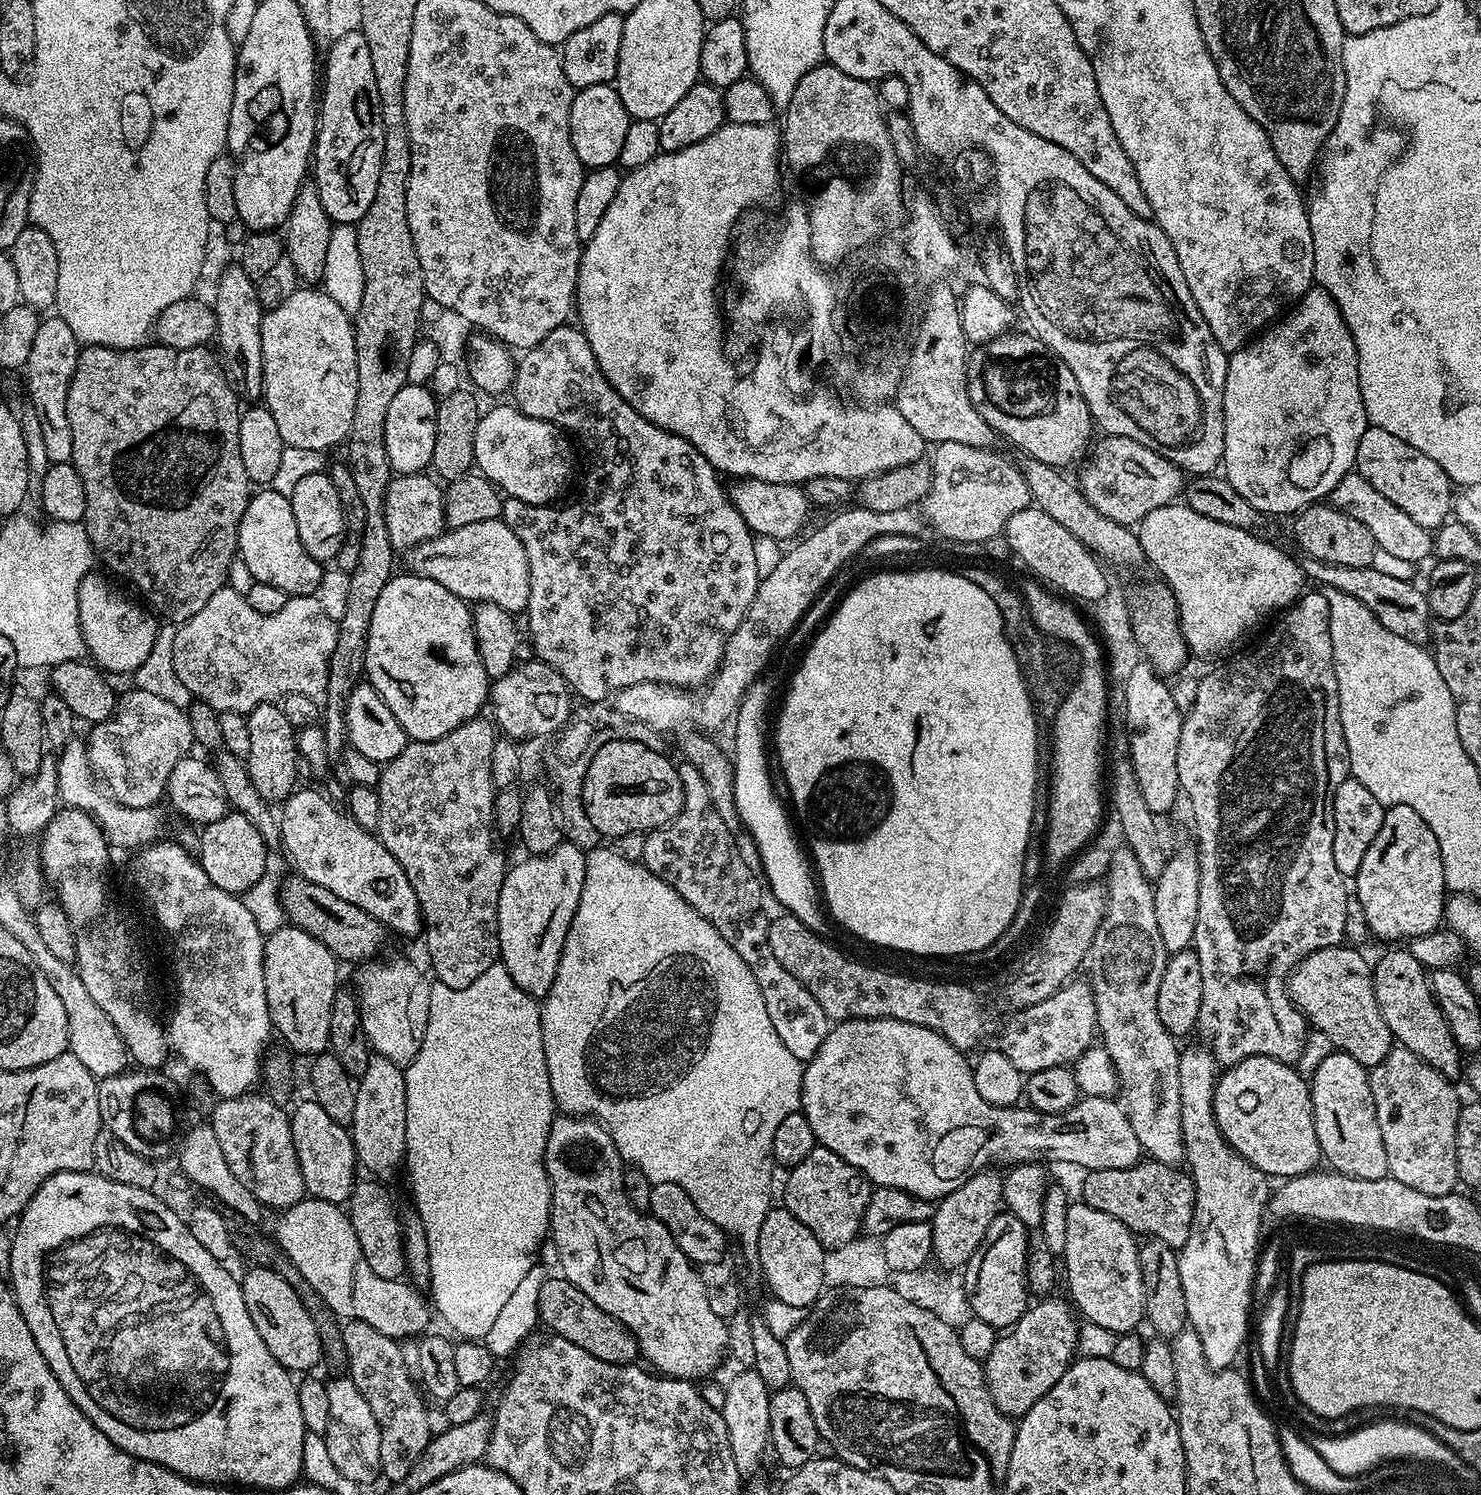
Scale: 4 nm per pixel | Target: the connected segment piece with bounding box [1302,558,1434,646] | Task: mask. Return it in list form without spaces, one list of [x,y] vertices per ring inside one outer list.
[[[1311,558],[1305,559],[1302,567],[1305,577],[1309,581],[1317,580],[1320,583],[1317,585],[1323,586],[1324,588],[1333,588],[1344,594],[1350,594],[1350,598],[1362,602],[1366,606],[1366,610],[1370,610],[1370,614],[1374,614],[1374,618],[1378,618],[1378,622],[1382,622],[1382,626],[1386,626],[1386,630],[1390,630],[1390,634],[1398,634],[1398,638],[1406,638],[1406,642],[1414,642],[1421,646],[1427,645],[1431,641],[1434,617],[1428,605],[1427,595],[1423,591],[1419,592],[1415,588],[1415,583],[1412,580],[1391,577],[1390,574],[1384,574],[1380,569],[1371,566],[1366,568],[1334,566],[1333,564],[1327,564],[1321,560]]]

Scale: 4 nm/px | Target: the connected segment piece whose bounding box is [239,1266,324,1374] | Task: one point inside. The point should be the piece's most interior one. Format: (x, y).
(285, 1322)

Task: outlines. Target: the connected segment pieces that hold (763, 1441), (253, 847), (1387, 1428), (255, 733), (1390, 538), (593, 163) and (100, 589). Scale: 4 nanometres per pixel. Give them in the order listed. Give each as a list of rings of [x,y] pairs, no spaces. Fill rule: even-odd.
[[[754,1369],[739,1371],[728,1384],[724,1402],[720,1404],[723,1420],[726,1422],[731,1453],[734,1454],[735,1466],[743,1479],[757,1477],[762,1466],[764,1452],[767,1453],[770,1441],[770,1396],[771,1391],[760,1374]]]
[[[230,810],[225,816],[203,825],[201,832],[204,833],[200,836],[198,859],[214,886],[233,894],[243,894],[249,892],[264,877],[264,870],[270,864],[270,848],[265,844],[262,834],[258,834],[254,822],[250,822],[250,818]]]
[[[1382,1420],[1368,1426],[1367,1424],[1361,1425],[1356,1430],[1341,1436],[1311,1435],[1308,1442],[1310,1447],[1324,1459],[1328,1467],[1332,1468],[1334,1472],[1346,1476],[1365,1475],[1368,1473],[1366,1471],[1390,1460],[1404,1462],[1400,1460],[1412,1458],[1438,1466],[1446,1466],[1448,1470],[1455,1469],[1452,1467],[1457,1467],[1461,1463],[1458,1456],[1440,1439],[1434,1438],[1428,1431],[1410,1422],[1404,1424],[1392,1420]]]
[[[275,703],[259,704],[252,712],[247,713],[246,722],[250,733],[250,754],[246,757],[246,763],[251,781],[269,803],[281,803],[295,791],[298,782],[297,731],[286,718],[282,708]]]
[[[1354,470],[1347,472],[1342,482],[1338,482],[1338,486],[1331,494],[1330,504],[1331,507],[1342,510],[1342,514],[1350,514],[1350,518],[1362,522],[1362,526],[1370,530],[1377,548],[1386,550],[1387,553],[1402,558],[1403,561],[1416,566],[1421,563],[1420,560],[1433,555],[1433,533],[1418,526],[1418,522],[1414,522],[1414,518],[1410,518],[1406,510],[1398,510],[1398,506],[1394,506],[1390,498],[1382,498],[1382,494],[1378,494],[1378,490],[1374,490],[1374,486],[1370,486],[1370,482],[1366,482],[1366,478],[1362,478]]]
[[[612,84],[582,88],[573,95],[570,106],[570,142],[574,142],[574,154],[578,154],[585,169],[611,168],[619,161],[629,123],[626,106],[622,106],[622,98]]]
[[[89,574],[82,578],[78,586],[78,618],[87,655],[92,655],[89,656],[91,663],[108,674],[135,674],[146,662],[156,640],[158,620],[151,611],[148,612],[127,600],[118,589],[111,588],[102,577]]]

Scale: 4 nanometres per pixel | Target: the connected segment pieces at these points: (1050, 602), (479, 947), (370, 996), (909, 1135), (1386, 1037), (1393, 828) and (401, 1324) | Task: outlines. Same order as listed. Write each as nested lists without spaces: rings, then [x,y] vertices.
[[[1035,583],[1022,588],[1024,604],[1028,607],[1030,618],[1036,623],[1038,630],[1045,632],[1047,636],[1081,647],[1087,664],[1081,685],[1077,685],[1076,692],[1072,692],[1067,703],[1064,703],[1056,722],[1056,732],[1050,737],[1050,756],[1056,760],[1056,796],[1050,792],[1046,796],[1048,822],[1044,851],[1049,865],[1067,865],[1077,853],[1089,847],[1090,841],[1100,832],[1102,817],[1105,815],[1103,812],[1104,806],[1106,810],[1106,796],[1103,791],[1100,793],[1100,779],[1104,780],[1106,776],[1104,727],[1108,724],[1110,677],[1105,665],[1101,663],[1101,641],[1094,635],[1089,621],[1084,621],[1068,605],[1071,603],[1067,599],[1061,598],[1043,583]]]
[[[477,718],[468,720],[462,726],[450,730],[437,740],[414,740],[408,743],[398,754],[398,758],[388,761],[380,770],[380,780],[375,784],[375,790],[378,794],[380,803],[380,826],[378,835],[380,840],[394,854],[398,866],[410,878],[410,886],[414,886],[414,894],[418,894],[420,903],[420,913],[424,915],[424,931],[422,940],[428,943],[428,960],[432,963],[431,975],[437,981],[451,988],[465,988],[470,986],[477,978],[482,978],[490,966],[494,966],[500,958],[500,943],[498,942],[498,894],[502,894],[502,882],[506,871],[504,856],[496,849],[497,837],[494,835],[494,815],[496,806],[496,793],[498,785],[492,781],[492,755],[496,752],[496,732],[492,729],[493,721],[491,719]]]
[[[373,958],[361,963],[356,972],[355,991],[360,1001],[360,1018],[364,1021],[364,1035],[373,1053],[390,1058],[401,1066],[412,1063],[422,1046],[422,1038],[426,1034],[426,1022],[430,1014],[430,990],[432,984],[429,977],[419,972],[408,960],[382,960]]]
[[[841,1020],[833,1023],[829,1027],[826,1038],[814,1054],[814,1058],[804,1064],[804,1077],[800,1087],[800,1107],[806,1118],[810,1122],[810,1130],[814,1130],[816,1143],[819,1147],[834,1150],[838,1158],[850,1162],[860,1171],[873,1185],[882,1188],[897,1188],[906,1190],[906,1194],[914,1194],[923,1200],[939,1202],[944,1197],[950,1195],[962,1182],[966,1182],[974,1174],[985,1171],[997,1160],[1003,1166],[1013,1164],[1030,1164],[1033,1162],[1048,1162],[1048,1159],[1057,1160],[1060,1164],[1073,1164],[1076,1168],[1083,1170],[1122,1170],[1140,1163],[1142,1159],[1142,1149],[1138,1142],[1138,1134],[1134,1134],[1134,1126],[1130,1126],[1130,1118],[1125,1112],[1123,1103],[1117,1102],[1111,1096],[1084,1096],[1076,1101],[1072,1107],[1064,1112],[1041,1113],[1029,1106],[1013,1106],[1003,1108],[994,1106],[978,1094],[978,1086],[974,1086],[974,1074],[972,1064],[967,1060],[965,1053],[954,1047],[942,1034],[938,1034],[929,1028],[923,1028],[910,1022],[901,1020]]]
[[[1359,947],[1320,948],[1292,969],[1288,990],[1292,1001],[1311,1025],[1332,1043],[1333,1049],[1350,1054],[1366,1069],[1376,1068],[1394,1047],[1394,1037],[1374,994],[1373,965]]]
[[[1394,806],[1385,811],[1382,830],[1378,830],[1378,838],[1370,842],[1370,850],[1366,850],[1362,866],[1358,866],[1354,895],[1362,902],[1373,937],[1404,938],[1411,942],[1441,927],[1446,899],[1442,854],[1434,830],[1422,822],[1418,810]]]
[[[305,1197],[277,1216],[274,1238],[290,1257],[325,1307],[345,1321],[366,1322],[395,1340],[427,1331],[432,1312],[423,1298],[404,1280],[380,1278],[367,1265],[362,1246],[347,1213],[334,1203]]]

